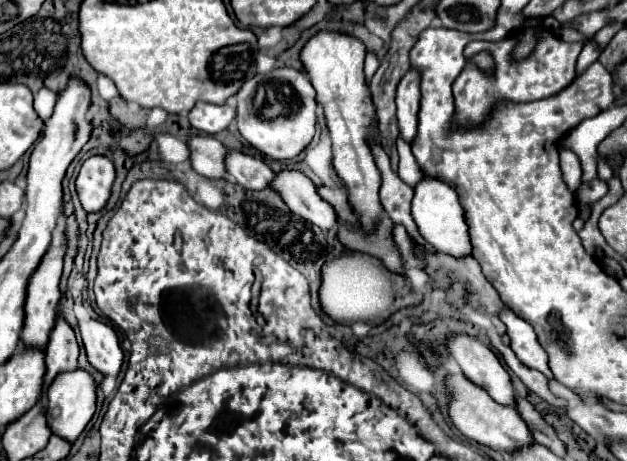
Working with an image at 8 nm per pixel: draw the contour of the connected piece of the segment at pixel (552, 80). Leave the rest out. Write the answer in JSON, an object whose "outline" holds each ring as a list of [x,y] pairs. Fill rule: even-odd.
{"outline":[[[548,30],[540,32],[542,38],[538,38],[538,50],[530,54],[530,62],[522,62],[522,66],[510,66],[510,46],[514,46],[514,38],[508,36],[502,42],[470,42],[464,50],[464,56],[469,60],[468,64],[454,81],[452,91],[455,100],[454,122],[460,126],[474,126],[486,120],[486,116],[492,112],[492,106],[496,102],[532,102],[550,98],[558,92],[562,92],[570,82],[574,80],[574,68],[578,54],[582,52],[582,42],[568,44],[554,36]],[[478,52],[490,52],[494,60],[494,72],[488,75],[478,69],[470,59]]]}

